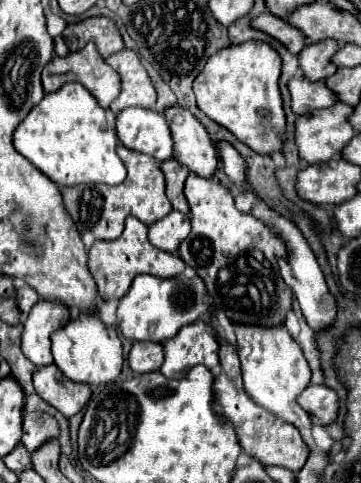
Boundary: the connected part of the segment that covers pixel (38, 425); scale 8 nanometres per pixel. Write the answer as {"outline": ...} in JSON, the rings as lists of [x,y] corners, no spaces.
{"outline":[[[24,414],[22,416],[22,444],[26,446],[26,450],[32,454],[34,450],[38,450],[48,438],[58,438],[60,430],[58,430],[58,422],[56,418],[52,418],[50,414]]]}

